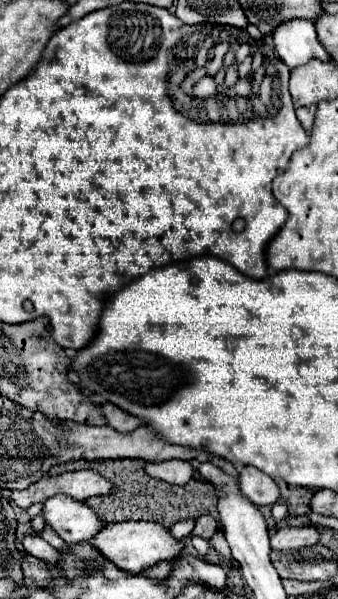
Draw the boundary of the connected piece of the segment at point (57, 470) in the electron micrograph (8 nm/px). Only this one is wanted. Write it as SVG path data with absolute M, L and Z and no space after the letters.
M116 458L116 460L96 460L96 462L88 462L88 460L74 460L74 462L66 462L66 464L56 464L50 468L48 474L64 474L70 470L94 470L98 474L102 474L106 480L110 480L110 484L114 486L114 490L110 494L104 496L96 496L96 498L88 498L84 500L86 506L90 506L98 518L102 518L104 522L122 522L122 520L150 520L150 522L158 522L166 528L170 528L172 524L180 522L180 520L188 520L194 518L198 520L204 514L210 514L218 528L222 528L220 520L218 520L218 494L214 484L206 482L206 480L196 480L192 478L186 486L172 486L164 480L152 478L144 472L146 462L138 460L138 458Z

